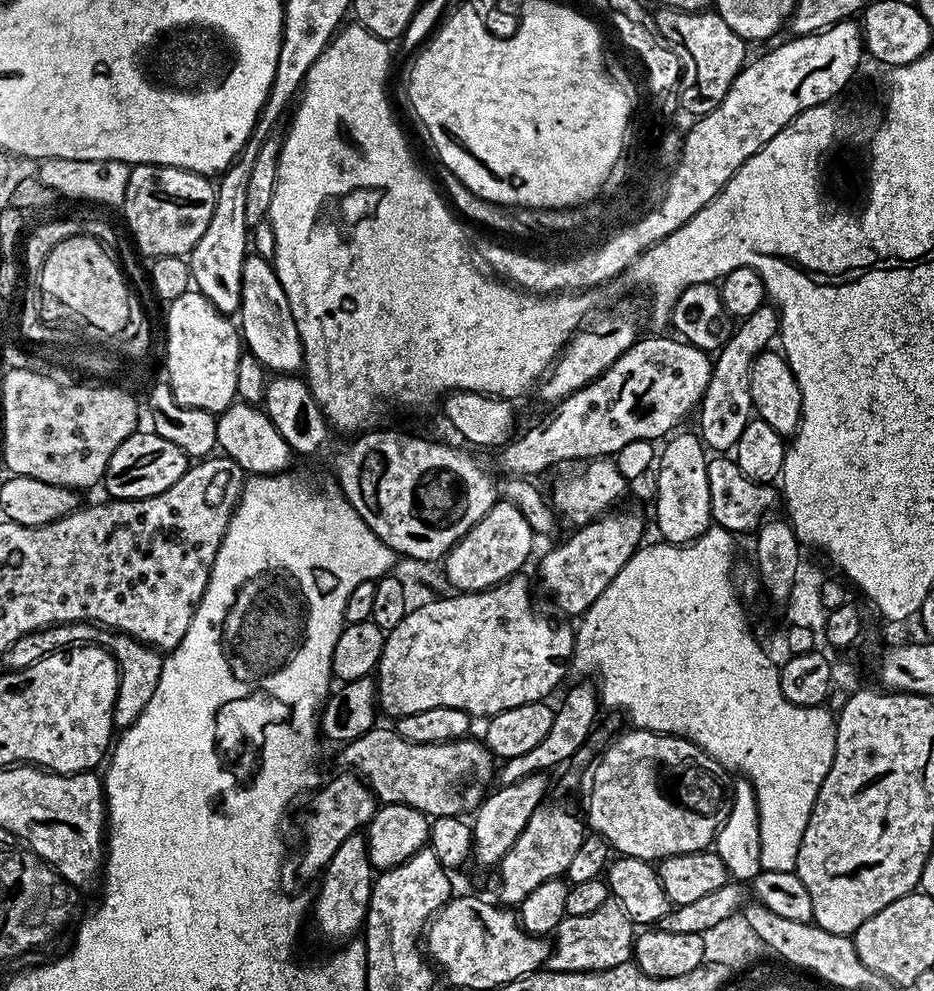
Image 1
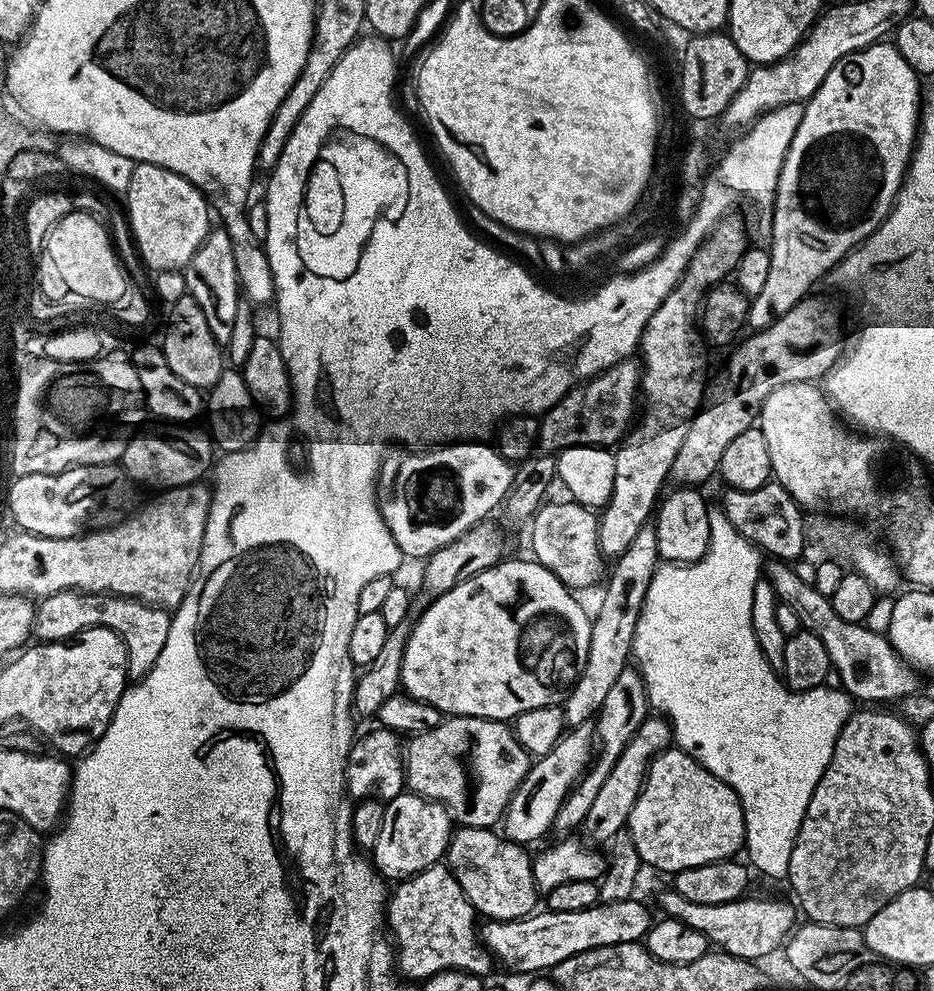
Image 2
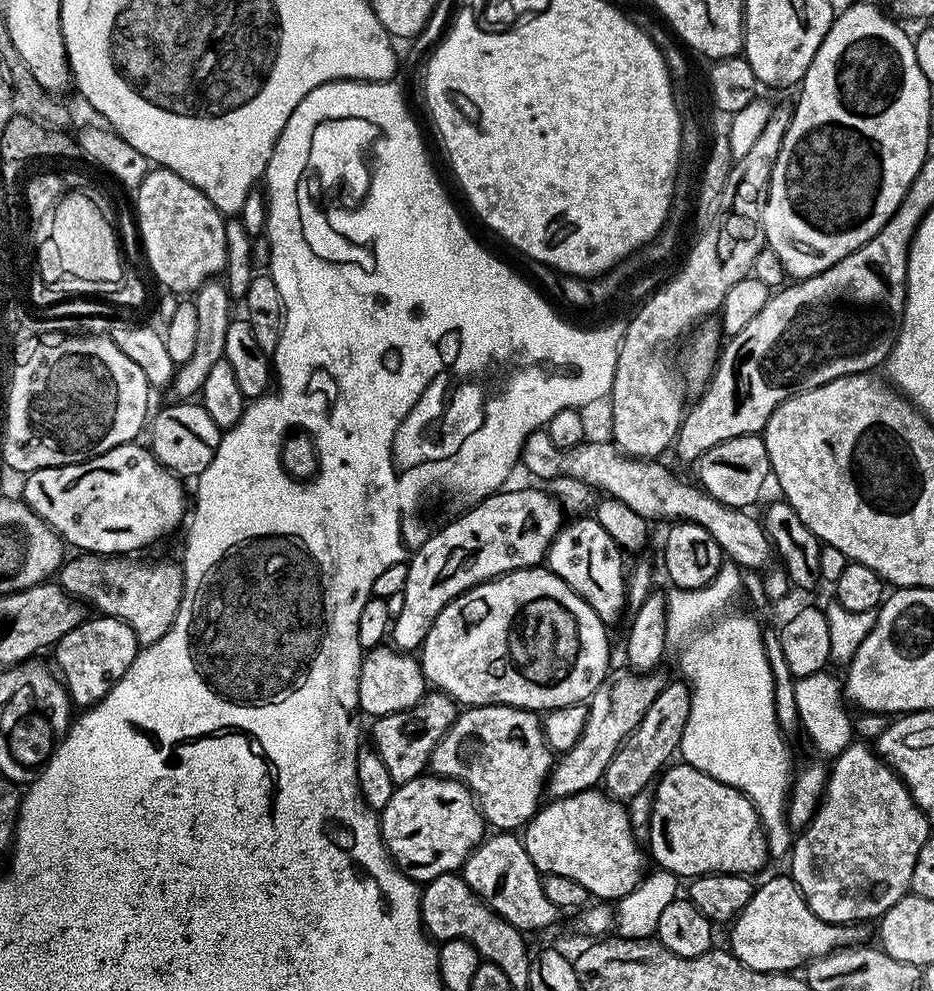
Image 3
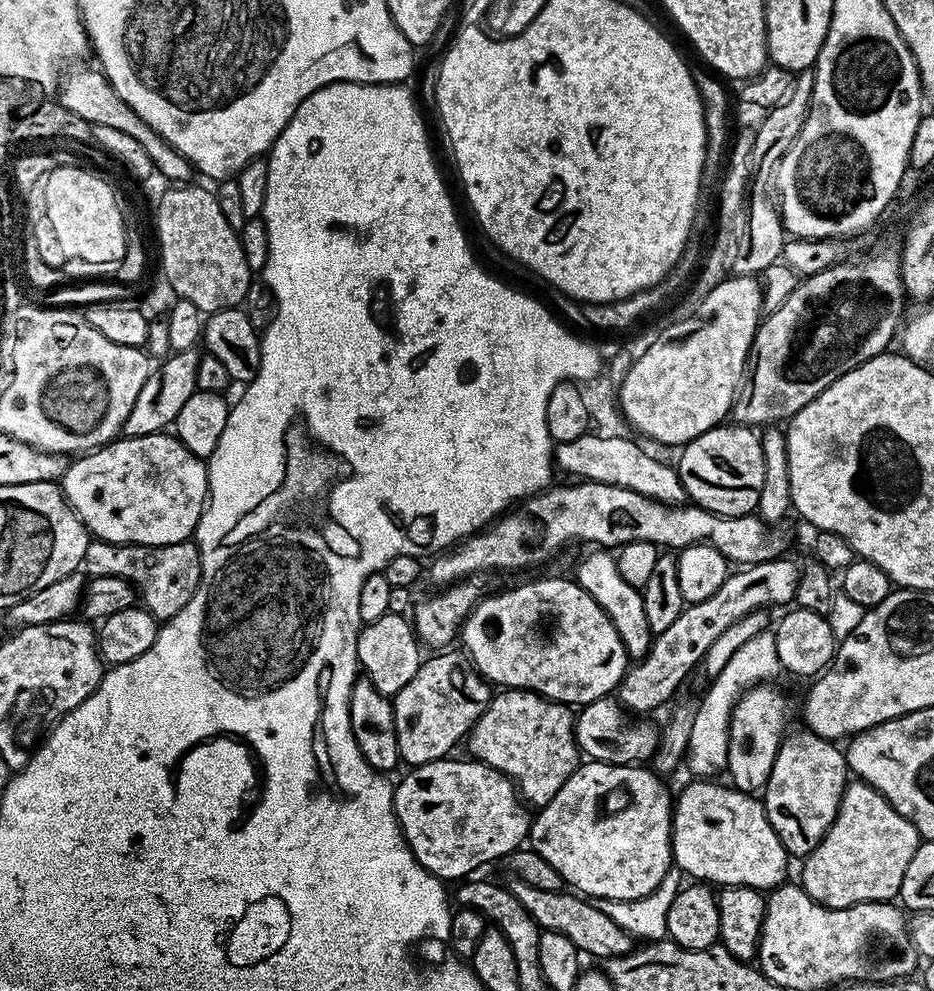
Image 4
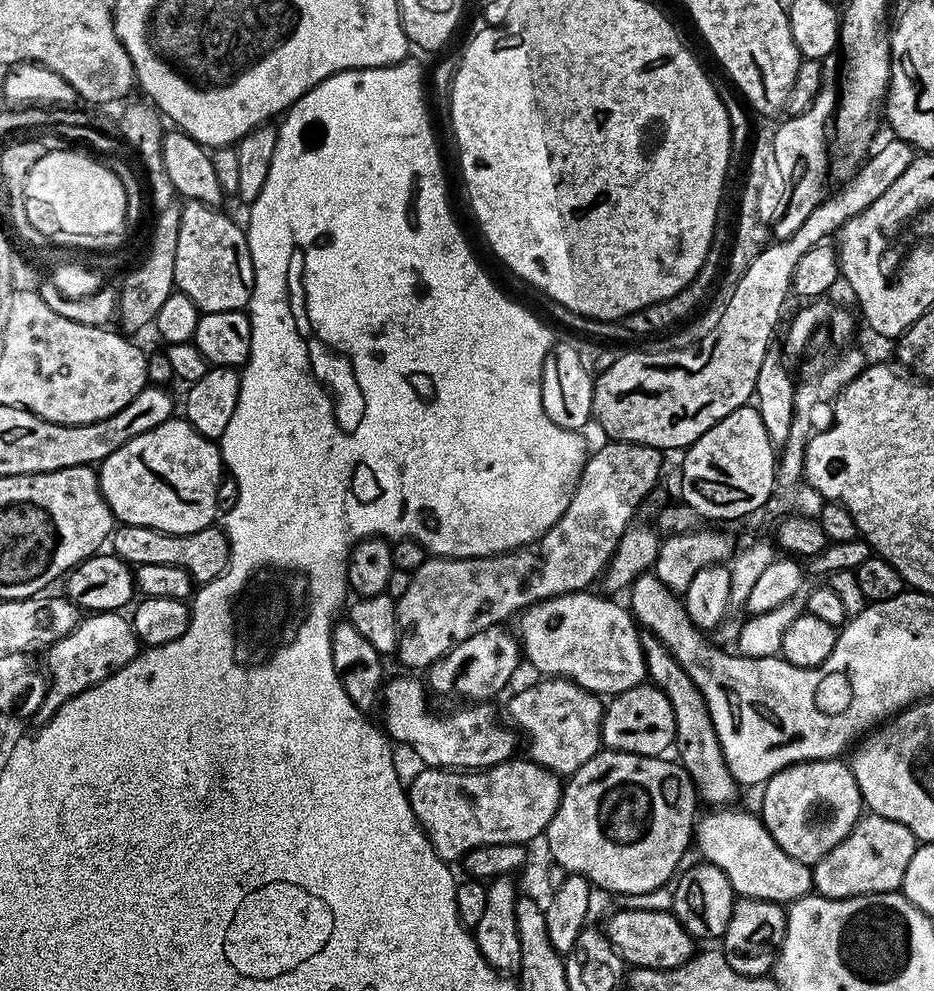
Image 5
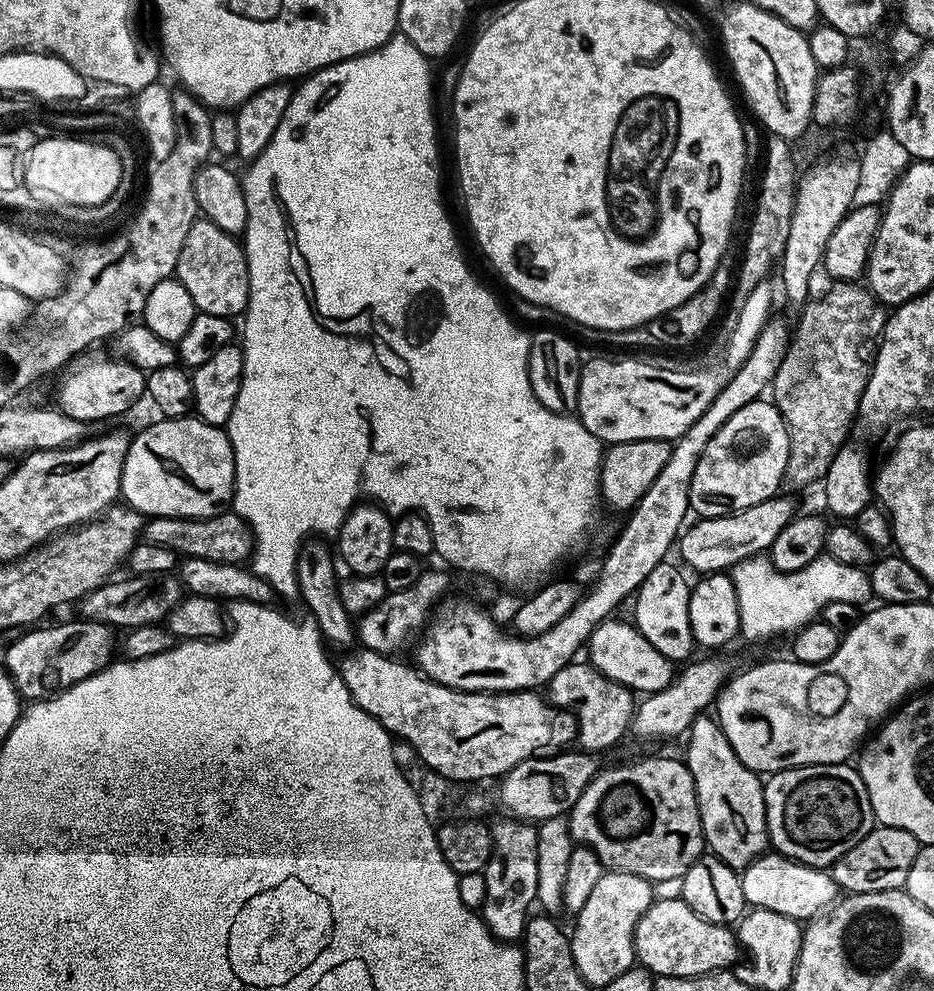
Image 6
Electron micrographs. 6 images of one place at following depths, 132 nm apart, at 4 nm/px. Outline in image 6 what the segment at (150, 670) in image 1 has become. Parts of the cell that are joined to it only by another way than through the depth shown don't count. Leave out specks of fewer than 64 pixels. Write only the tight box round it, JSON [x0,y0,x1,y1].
[143,510,254,564]

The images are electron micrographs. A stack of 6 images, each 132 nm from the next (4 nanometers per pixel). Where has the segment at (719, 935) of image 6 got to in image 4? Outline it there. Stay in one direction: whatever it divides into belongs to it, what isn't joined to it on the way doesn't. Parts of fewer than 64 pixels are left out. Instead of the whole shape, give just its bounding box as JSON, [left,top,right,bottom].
[510,879,633,960]

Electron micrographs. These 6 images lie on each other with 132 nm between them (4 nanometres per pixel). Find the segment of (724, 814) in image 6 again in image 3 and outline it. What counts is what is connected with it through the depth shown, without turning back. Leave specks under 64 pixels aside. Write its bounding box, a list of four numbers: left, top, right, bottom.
[546,516,627,626]

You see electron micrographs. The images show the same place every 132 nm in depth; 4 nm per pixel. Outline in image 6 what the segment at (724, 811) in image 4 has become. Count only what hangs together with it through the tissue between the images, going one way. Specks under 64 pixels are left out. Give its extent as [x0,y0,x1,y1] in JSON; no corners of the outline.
[740,855,838,922]

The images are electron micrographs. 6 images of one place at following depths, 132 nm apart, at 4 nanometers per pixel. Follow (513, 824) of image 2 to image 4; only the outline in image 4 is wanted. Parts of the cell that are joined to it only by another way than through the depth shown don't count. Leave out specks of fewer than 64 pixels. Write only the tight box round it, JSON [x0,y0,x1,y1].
[618,559,802,714]

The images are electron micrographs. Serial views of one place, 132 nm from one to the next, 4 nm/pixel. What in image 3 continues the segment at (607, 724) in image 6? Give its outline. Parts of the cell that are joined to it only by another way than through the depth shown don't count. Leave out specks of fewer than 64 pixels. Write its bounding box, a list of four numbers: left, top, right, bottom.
[430,704,554,830]

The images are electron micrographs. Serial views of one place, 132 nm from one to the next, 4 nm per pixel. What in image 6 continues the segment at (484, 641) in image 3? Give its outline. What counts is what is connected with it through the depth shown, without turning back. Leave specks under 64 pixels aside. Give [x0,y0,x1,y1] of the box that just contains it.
[586,618,674,694]

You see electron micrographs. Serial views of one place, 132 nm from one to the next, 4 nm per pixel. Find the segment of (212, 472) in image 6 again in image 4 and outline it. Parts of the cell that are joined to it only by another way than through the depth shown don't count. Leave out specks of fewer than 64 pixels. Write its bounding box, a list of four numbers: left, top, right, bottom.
[62,431,208,546]

